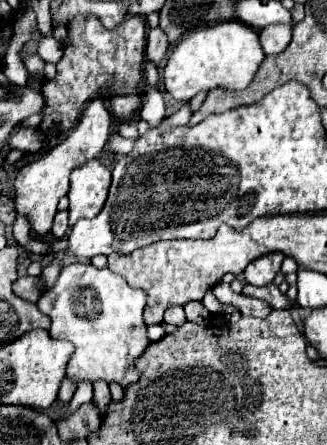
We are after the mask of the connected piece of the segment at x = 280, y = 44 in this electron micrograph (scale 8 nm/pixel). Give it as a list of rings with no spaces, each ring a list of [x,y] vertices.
[[[275,24],[275,26],[263,28],[259,32],[261,46],[263,46],[263,52],[267,56],[269,54],[279,54],[289,46],[289,42],[291,42],[291,26],[293,24]]]

